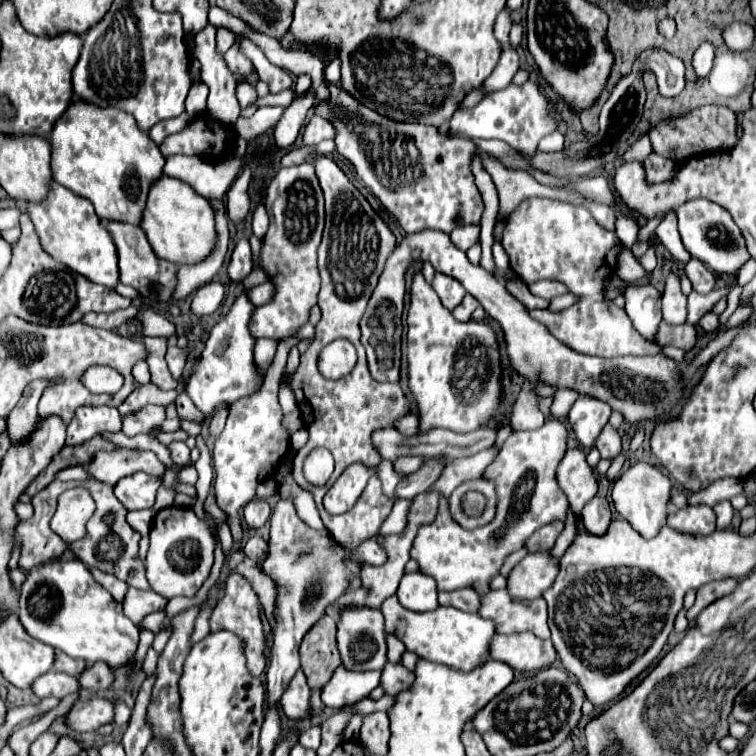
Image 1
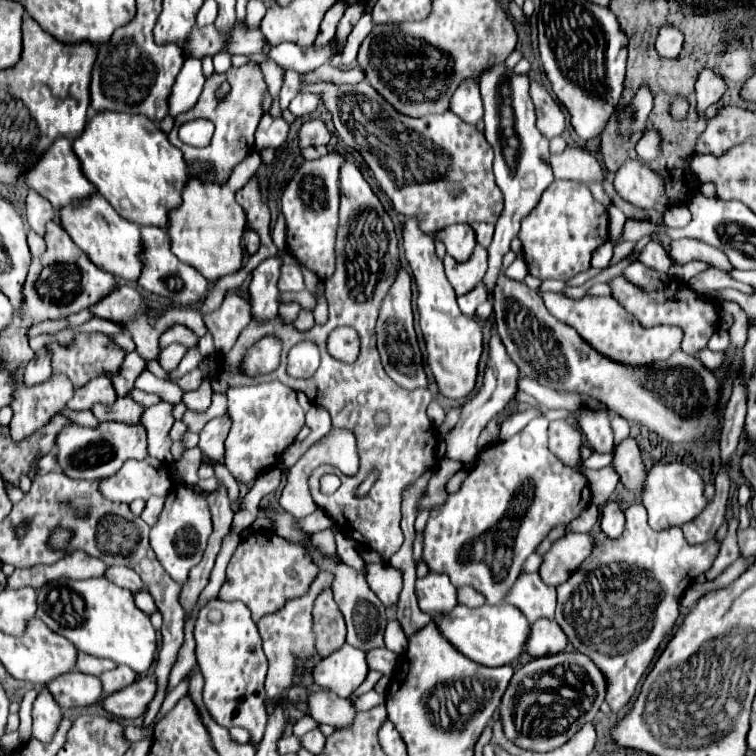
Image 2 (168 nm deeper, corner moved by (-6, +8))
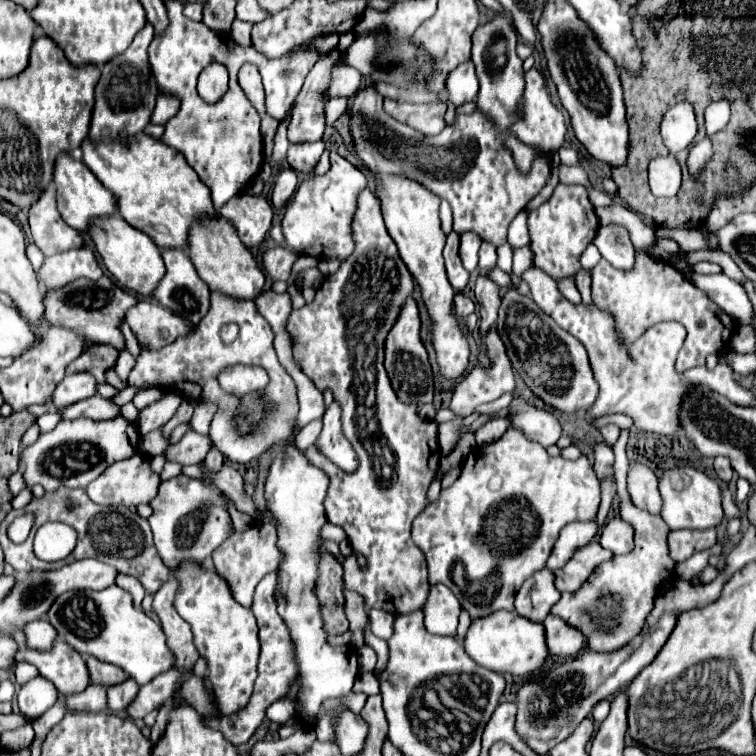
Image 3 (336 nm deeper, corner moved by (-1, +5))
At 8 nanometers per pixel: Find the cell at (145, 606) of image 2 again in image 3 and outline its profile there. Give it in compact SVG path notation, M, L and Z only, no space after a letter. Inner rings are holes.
M118 574L118 576L116 576L116 586L120 586L120 588L128 590L128 592L132 594L132 598L134 598L136 608L140 608L140 602L142 602L142 598L144 598L144 594L146 594L146 590L144 590L144 586L142 586L134 576Z

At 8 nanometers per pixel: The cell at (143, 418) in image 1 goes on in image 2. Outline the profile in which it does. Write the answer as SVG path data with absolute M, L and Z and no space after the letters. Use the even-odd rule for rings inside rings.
M131 397L117 399L111 407L105 407L105 405L93 407L93 413L99 421L125 421L127 425L139 425L143 411L145 407L133 401Z

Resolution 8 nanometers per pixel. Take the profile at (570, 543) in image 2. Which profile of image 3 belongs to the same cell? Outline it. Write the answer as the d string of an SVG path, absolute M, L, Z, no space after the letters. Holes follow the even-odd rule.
M586 544L584 548L580 548L572 560L556 570L556 588L560 592L578 592L582 588L582 584L588 580L588 576L604 562L610 560L612 552L604 550L600 544Z

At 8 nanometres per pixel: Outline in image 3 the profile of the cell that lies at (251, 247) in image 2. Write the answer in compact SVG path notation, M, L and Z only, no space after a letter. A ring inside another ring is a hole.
M238 194L220 208L220 214L236 228L248 248L260 246L272 226L272 206L264 196Z

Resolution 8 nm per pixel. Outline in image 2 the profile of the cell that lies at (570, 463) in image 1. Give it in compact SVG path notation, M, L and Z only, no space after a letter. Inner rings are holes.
M551 421L549 425L549 449L553 455L561 457L565 465L581 471L583 459L581 459L581 447L583 447L583 437L579 429L569 425L567 421Z

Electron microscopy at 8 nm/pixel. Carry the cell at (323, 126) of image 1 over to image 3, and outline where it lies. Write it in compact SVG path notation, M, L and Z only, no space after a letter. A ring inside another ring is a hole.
M312 142L312 144L292 144L288 150L288 164L296 174L312 176L314 168L324 152L324 142Z

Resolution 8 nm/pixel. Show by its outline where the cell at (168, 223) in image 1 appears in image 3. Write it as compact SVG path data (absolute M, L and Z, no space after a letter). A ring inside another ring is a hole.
M224 218L198 222L190 228L190 242L188 242L188 256L194 262L200 278L214 290L222 292L224 296L256 300L266 284L266 274L252 252L240 242L232 224Z

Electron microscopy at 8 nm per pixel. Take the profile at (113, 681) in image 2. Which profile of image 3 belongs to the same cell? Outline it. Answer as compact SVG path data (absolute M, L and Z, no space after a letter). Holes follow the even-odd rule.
M128 678L122 684L110 686L108 688L108 708L110 708L110 712L124 716L128 704L136 698L136 692L138 690L140 690L140 686L132 678Z

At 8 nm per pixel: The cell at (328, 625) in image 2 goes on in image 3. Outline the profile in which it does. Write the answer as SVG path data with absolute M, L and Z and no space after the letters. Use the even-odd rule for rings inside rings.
M328 550L320 558L320 576L316 584L316 596L322 602L322 618L328 634L342 634L348 630L348 618L344 612L344 580L342 562Z

